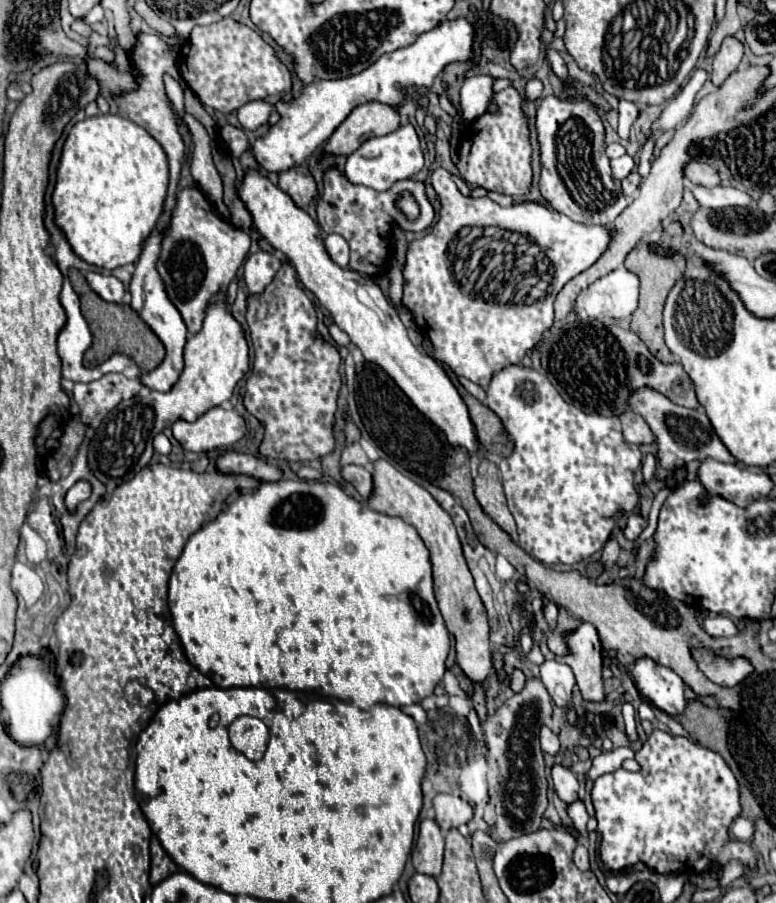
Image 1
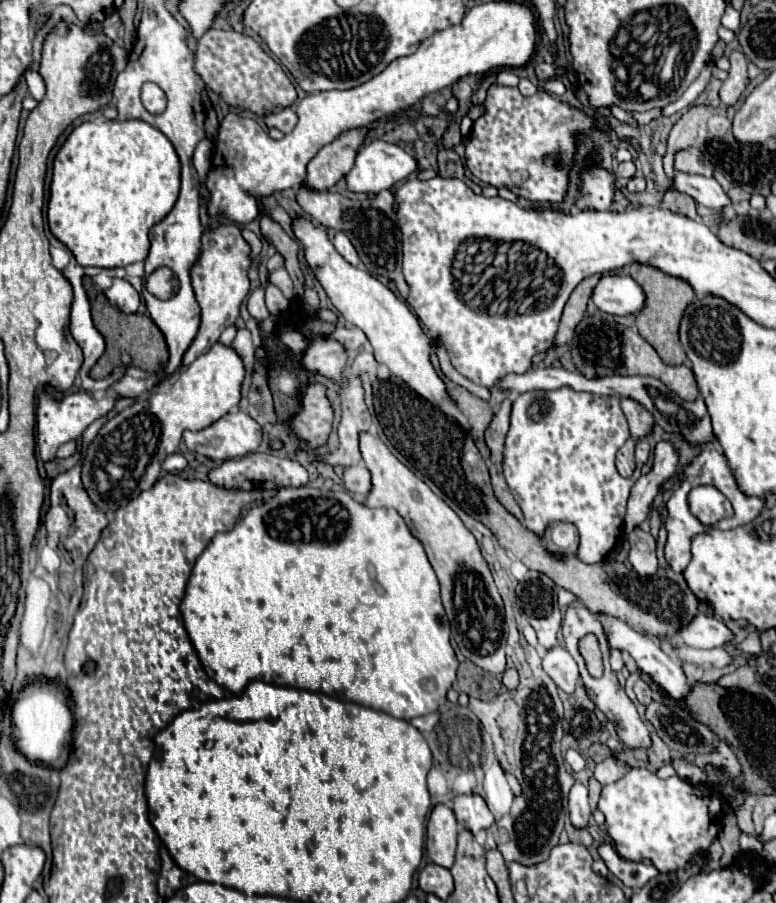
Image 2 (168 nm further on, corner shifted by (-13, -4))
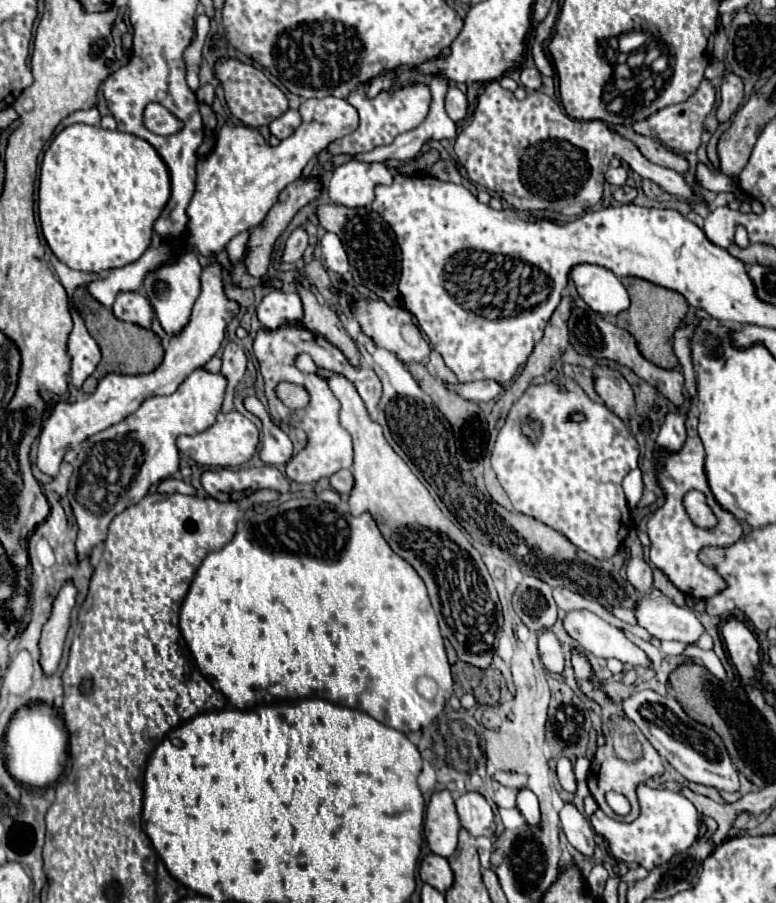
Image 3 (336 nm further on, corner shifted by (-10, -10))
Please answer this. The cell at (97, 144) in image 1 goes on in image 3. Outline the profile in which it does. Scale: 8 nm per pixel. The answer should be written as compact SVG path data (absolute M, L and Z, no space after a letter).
M75 123L65 127L45 151L39 177L41 231L55 257L71 269L109 271L137 261L153 237L153 223L167 205L171 179L159 153L141 137Z

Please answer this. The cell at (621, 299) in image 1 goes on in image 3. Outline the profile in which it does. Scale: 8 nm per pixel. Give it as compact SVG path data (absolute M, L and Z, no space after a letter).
M581 263L571 269L569 277L573 279L579 297L593 311L617 315L629 307L629 293L613 271L601 265Z

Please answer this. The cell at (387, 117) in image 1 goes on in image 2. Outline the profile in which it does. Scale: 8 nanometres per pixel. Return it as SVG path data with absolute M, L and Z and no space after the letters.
M366 127L348 129L330 145L322 147L320 153L310 161L304 183L320 191L336 185L354 167L358 149L366 141L366 133L368 133Z

